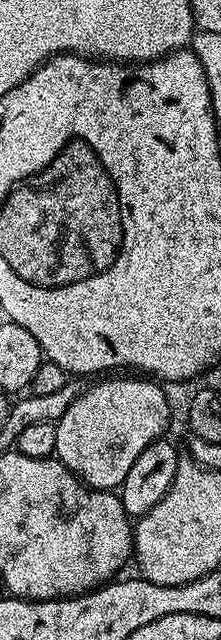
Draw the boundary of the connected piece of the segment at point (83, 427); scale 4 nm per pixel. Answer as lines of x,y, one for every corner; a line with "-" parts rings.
135,378
139,379
107,379
88,391
86,388
55,423
57,445
54,458
64,463
81,483
86,483
96,491
122,488
129,469
133,469
133,461
137,461
137,457
141,457
147,446
160,438
166,432
163,430
171,423
171,403
162,391
164,388
150,378

